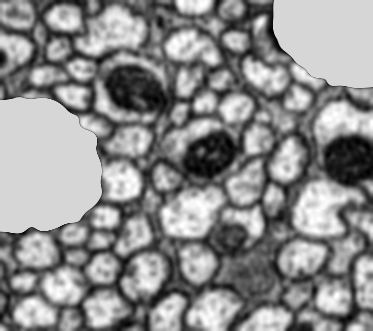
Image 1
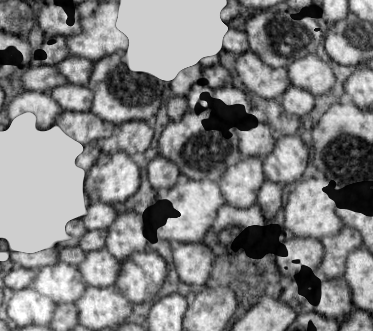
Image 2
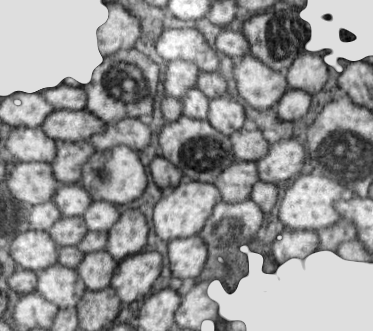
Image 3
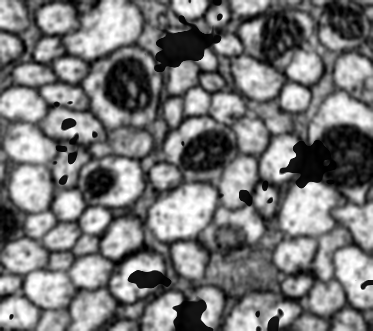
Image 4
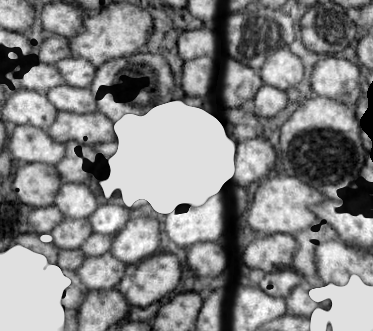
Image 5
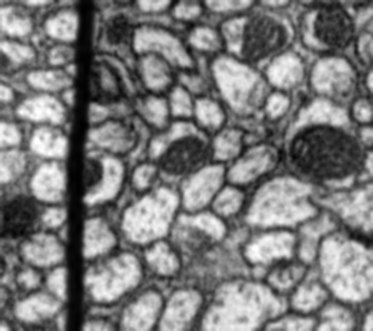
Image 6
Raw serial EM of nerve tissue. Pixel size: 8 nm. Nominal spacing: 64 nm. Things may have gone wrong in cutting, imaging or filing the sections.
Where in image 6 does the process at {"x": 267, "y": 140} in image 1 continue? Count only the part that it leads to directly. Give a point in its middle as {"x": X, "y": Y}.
{"x": 227, "y": 143}

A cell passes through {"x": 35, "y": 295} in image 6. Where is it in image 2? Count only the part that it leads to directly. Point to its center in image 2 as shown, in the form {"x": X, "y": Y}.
{"x": 27, "y": 307}

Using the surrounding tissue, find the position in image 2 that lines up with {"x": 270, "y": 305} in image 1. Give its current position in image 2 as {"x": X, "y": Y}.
{"x": 269, "y": 306}

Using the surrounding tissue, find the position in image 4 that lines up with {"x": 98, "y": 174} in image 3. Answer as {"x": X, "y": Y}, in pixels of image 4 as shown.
{"x": 97, "y": 180}

